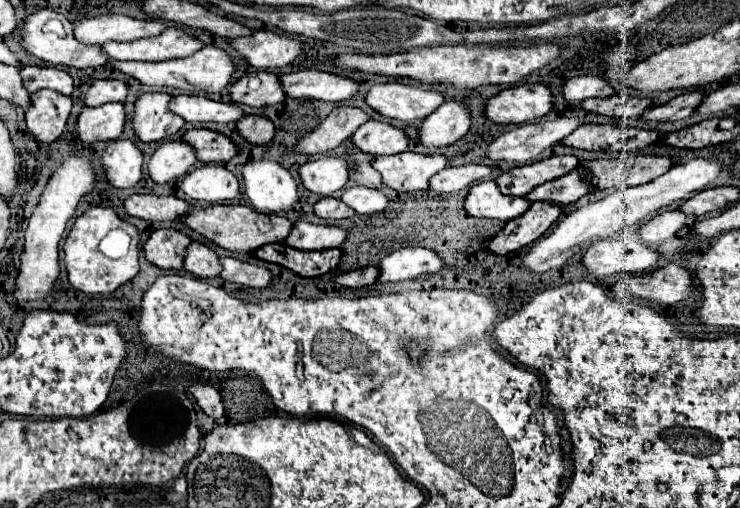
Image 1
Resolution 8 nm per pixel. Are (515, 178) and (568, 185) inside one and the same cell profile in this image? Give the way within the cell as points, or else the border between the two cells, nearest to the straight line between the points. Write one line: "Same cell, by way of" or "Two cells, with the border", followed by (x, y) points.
Two cells, with the border (524, 196), (536, 187), (558, 179), (558, 177), (563, 177), (571, 170), (577, 168)

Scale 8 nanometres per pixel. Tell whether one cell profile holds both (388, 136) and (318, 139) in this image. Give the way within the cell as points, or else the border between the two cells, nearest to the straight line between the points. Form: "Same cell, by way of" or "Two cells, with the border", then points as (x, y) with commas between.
Two cells, with the border (350, 138), (360, 125), (371, 120)

